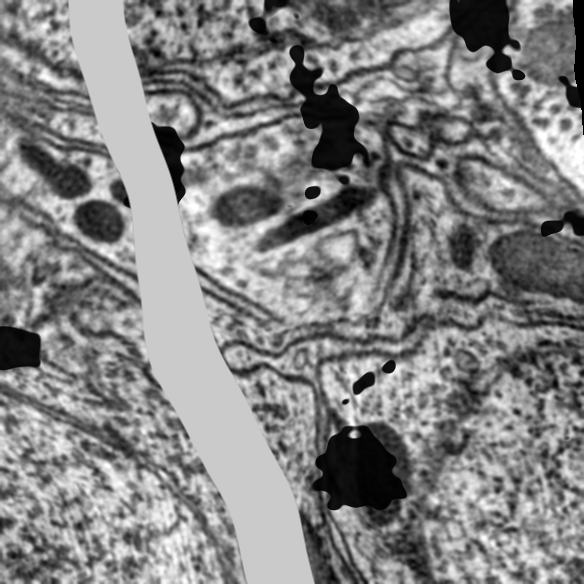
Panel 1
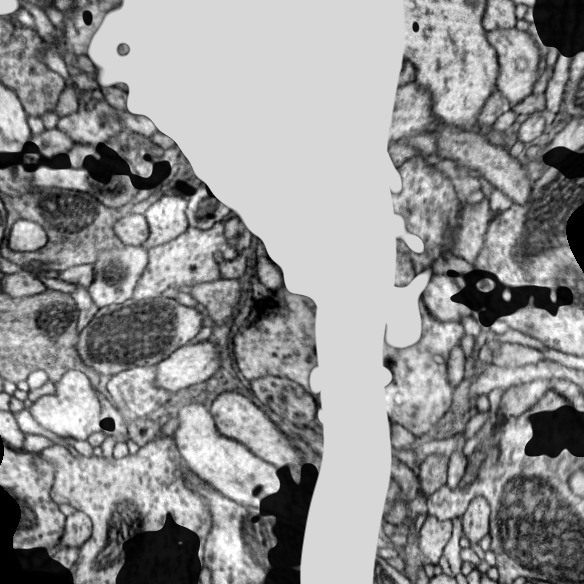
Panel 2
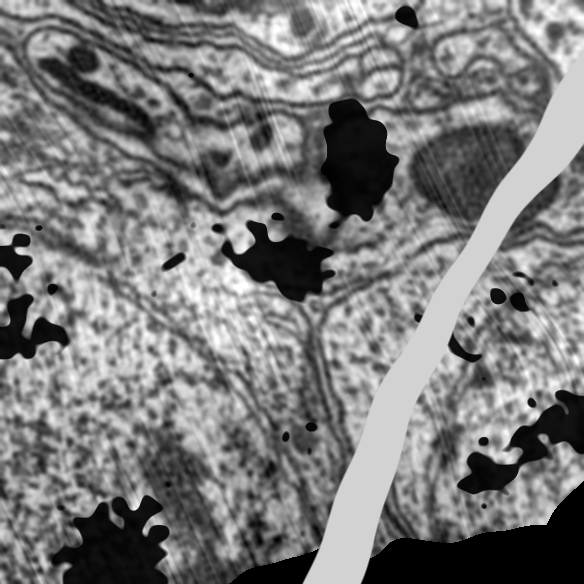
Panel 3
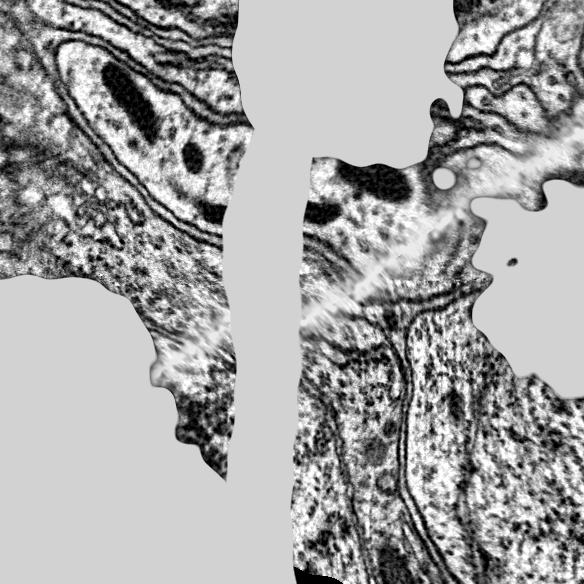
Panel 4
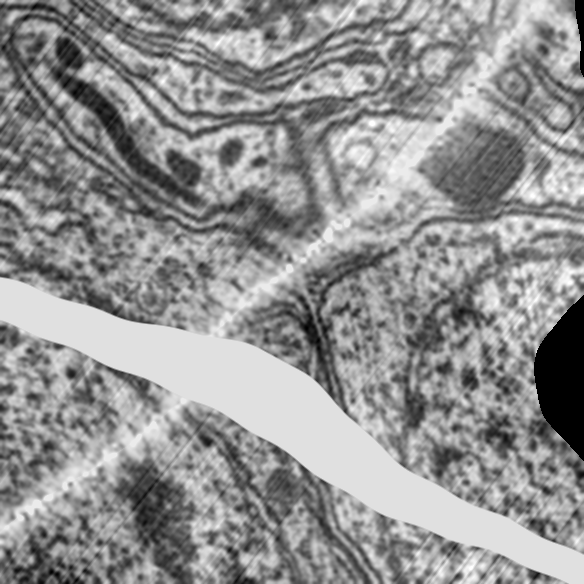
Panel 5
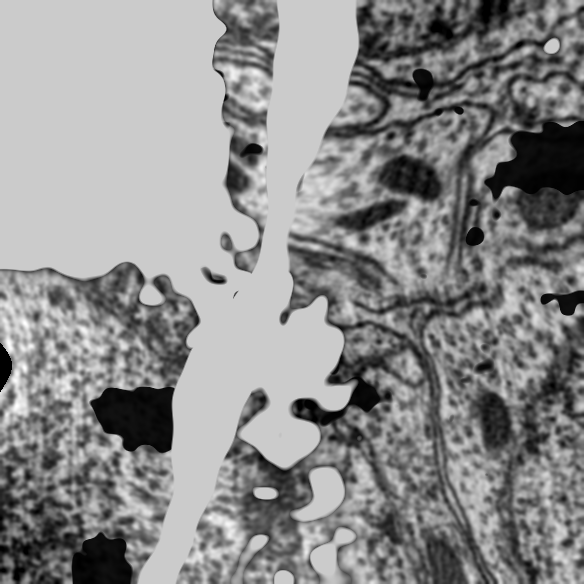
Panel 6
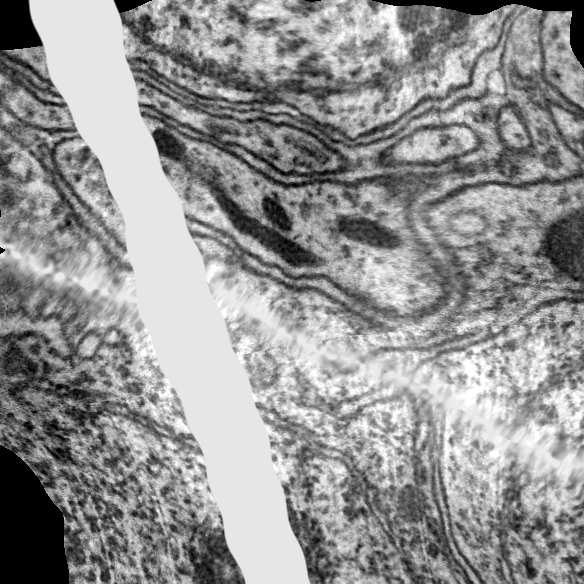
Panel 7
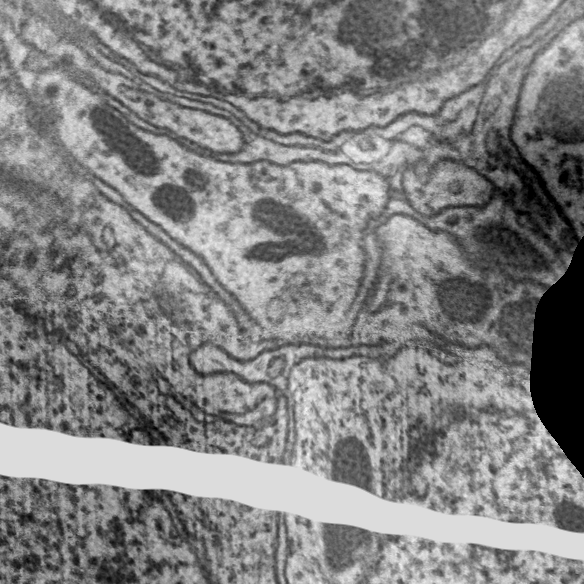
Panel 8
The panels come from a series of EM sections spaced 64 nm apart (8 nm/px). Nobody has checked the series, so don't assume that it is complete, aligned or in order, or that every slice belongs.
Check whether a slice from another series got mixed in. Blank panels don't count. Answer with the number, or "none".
2

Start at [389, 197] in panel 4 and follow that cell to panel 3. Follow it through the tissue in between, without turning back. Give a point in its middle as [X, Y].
[111, 86]

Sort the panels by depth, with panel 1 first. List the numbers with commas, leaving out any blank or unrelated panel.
1, 8, 6, 4, 7, 5, 3

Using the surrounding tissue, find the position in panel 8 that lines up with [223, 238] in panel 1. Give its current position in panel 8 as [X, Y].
[243, 235]

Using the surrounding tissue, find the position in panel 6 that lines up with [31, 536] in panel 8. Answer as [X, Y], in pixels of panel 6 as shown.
[128, 472]

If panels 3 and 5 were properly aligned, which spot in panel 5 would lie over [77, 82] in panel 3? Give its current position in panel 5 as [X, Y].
[62, 74]

